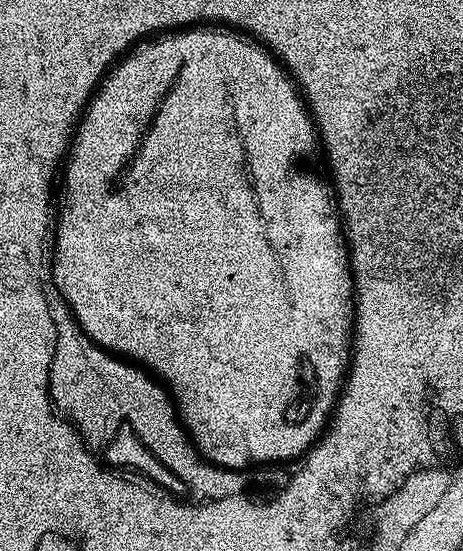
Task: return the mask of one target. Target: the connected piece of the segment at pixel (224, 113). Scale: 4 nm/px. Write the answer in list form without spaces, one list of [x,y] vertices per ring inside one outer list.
[[[213,25],[206,26],[204,29],[198,31],[201,31],[198,35],[190,37],[190,47],[188,41],[180,39],[177,36],[180,34],[177,33],[169,33],[164,37],[154,38],[152,41],[142,41],[136,44],[106,74],[105,78],[101,80],[93,98],[89,100],[89,106],[85,108],[83,118],[75,132],[71,150],[67,155],[67,166],[63,171],[63,179],[65,175],[65,191],[69,195],[81,195],[84,191],[107,190],[120,177],[121,170],[129,163],[129,158],[136,153],[137,146],[140,145],[141,138],[144,137],[145,130],[148,129],[149,122],[152,121],[153,114],[157,111],[157,106],[162,103],[161,108],[157,111],[157,116],[153,119],[153,124],[149,127],[149,132],[145,135],[145,140],[141,143],[141,148],[137,151],[137,156],[133,159],[133,164],[126,169],[125,176],[121,179],[121,184],[98,207],[87,208],[85,219],[79,220],[77,227],[68,227],[65,223],[59,224],[60,222],[56,224],[55,239],[57,235],[57,248],[54,251],[52,248],[51,251],[51,267],[53,263],[53,279],[51,279],[51,283],[52,286],[57,288],[57,292],[61,294],[62,299],[69,304],[69,310],[73,312],[73,318],[77,320],[77,324],[81,326],[83,333],[92,343],[98,343],[106,351],[118,357],[124,357],[144,367],[146,371],[152,373],[164,384],[176,406],[177,414],[180,415],[181,422],[189,438],[193,440],[198,451],[210,463],[215,463],[224,469],[252,469],[258,465],[276,465],[304,456],[309,448],[317,442],[319,436],[324,432],[327,424],[330,422],[337,405],[337,400],[343,390],[343,384],[347,378],[347,368],[351,362],[351,340],[355,334],[355,284],[353,282],[353,268],[349,257],[347,236],[343,230],[343,220],[339,210],[339,204],[335,198],[334,188],[327,182],[326,176],[324,179],[313,168],[313,154],[319,151],[319,132],[296,82],[291,78],[288,70],[262,44],[258,43],[256,39],[250,37],[248,34],[238,33],[233,29],[218,29]]]

